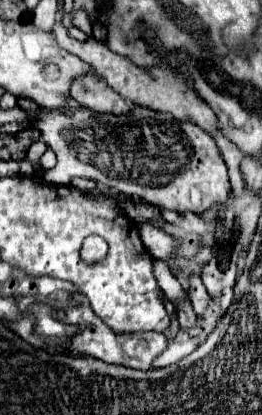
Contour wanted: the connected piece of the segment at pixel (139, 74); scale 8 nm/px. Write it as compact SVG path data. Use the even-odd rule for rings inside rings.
M56 23L54 27L54 35L56 35L56 41L60 47L64 47L66 51L78 55L82 61L90 63L94 67L94 71L98 71L98 75L118 93L122 95L128 103L132 105L142 105L142 107L148 107L148 109L154 109L158 113L170 113L174 119L178 121L192 121L194 125L202 127L204 131L208 131L210 137L220 137L224 135L218 127L218 119L214 115L214 111L196 95L194 89L190 89L186 83L182 83L180 79L176 79L174 75L170 75L168 67L162 65L158 69L150 69L150 71L144 71L136 65L132 65L128 59L112 53L104 43L98 43L96 39L88 39L84 43L72 39L66 31L66 27L62 23Z

